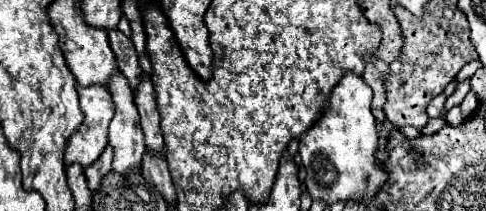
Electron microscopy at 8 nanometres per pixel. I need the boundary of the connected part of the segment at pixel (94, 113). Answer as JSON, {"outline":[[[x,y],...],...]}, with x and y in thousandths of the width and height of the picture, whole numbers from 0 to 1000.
{"outline":[[[163,403],[158,441],[175,564],[138,668],[134,782],[163,773],[179,791],[212,725],[220,687],[220,602],[233,564],[237,498],[228,479],[224,431],[212,403]]]}

